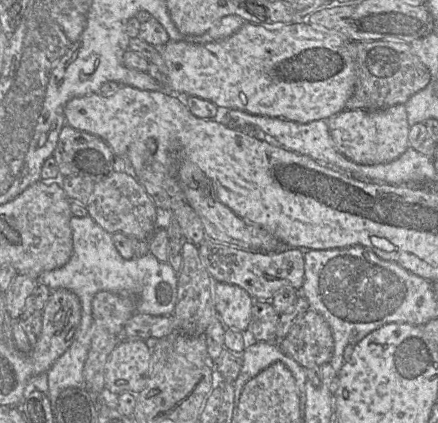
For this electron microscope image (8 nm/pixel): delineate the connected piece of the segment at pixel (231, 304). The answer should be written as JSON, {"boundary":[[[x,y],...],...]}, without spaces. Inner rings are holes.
{"boundary":[[[215,282],[215,307],[226,328],[247,333],[254,299],[243,288]]]}

